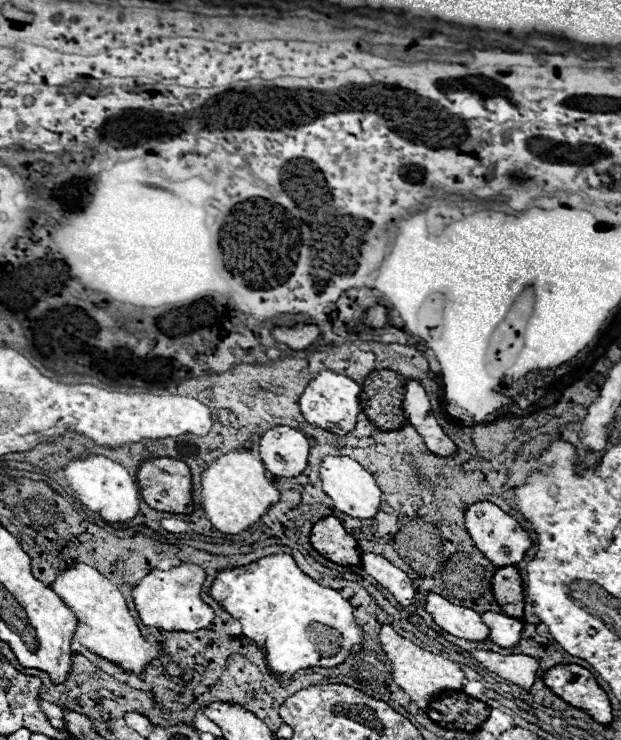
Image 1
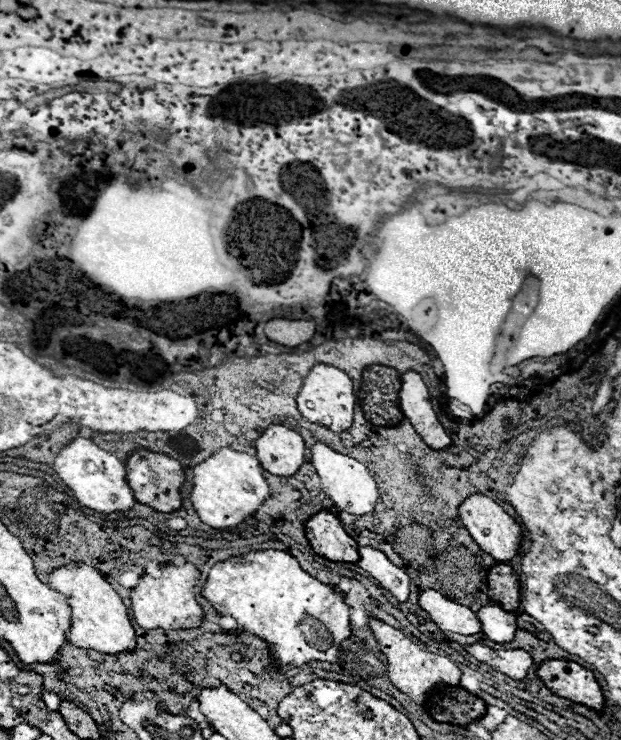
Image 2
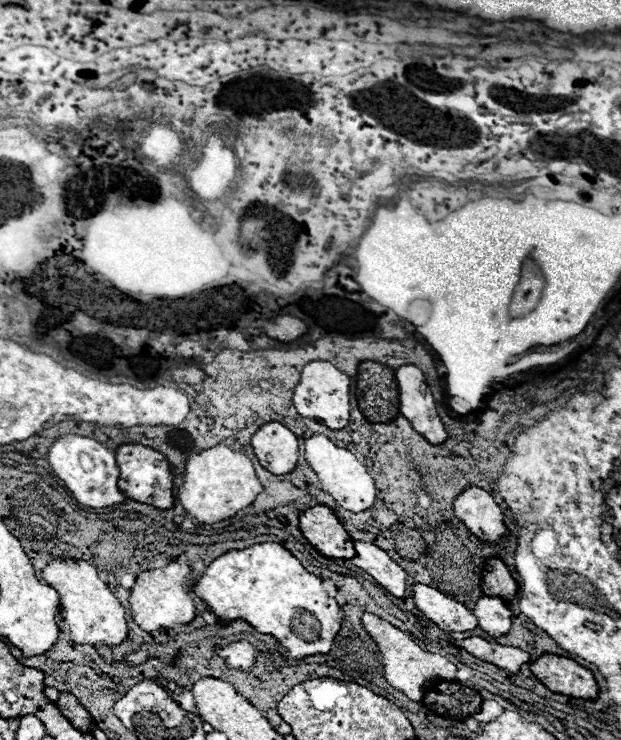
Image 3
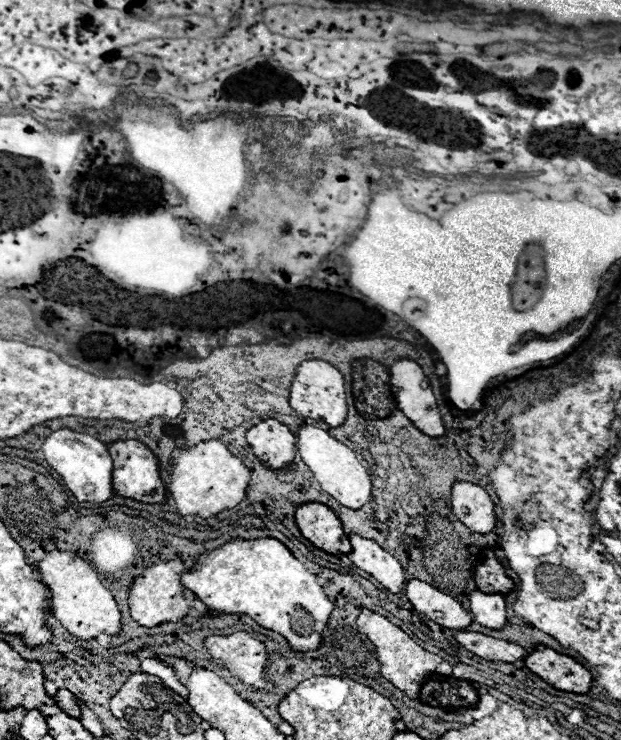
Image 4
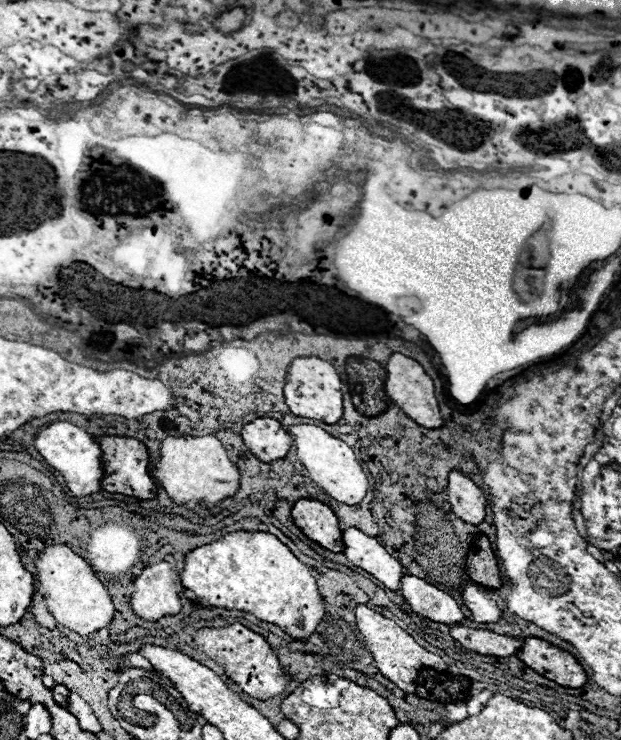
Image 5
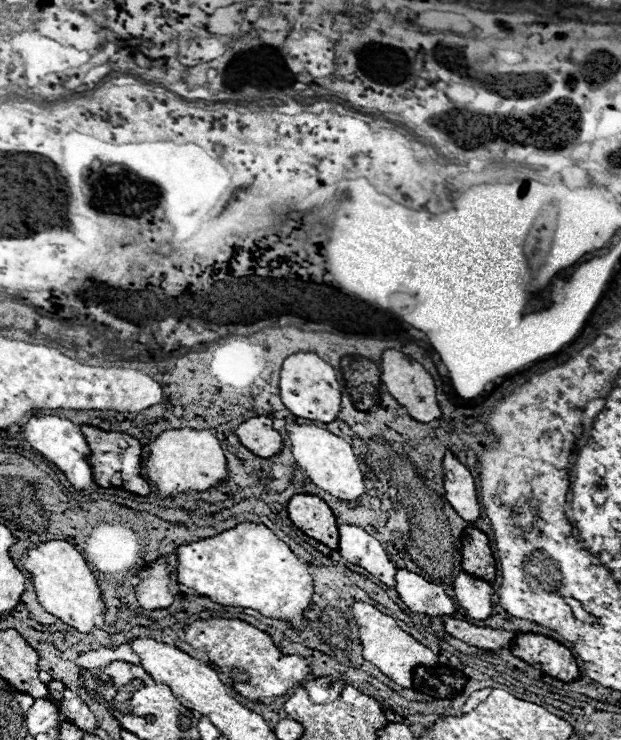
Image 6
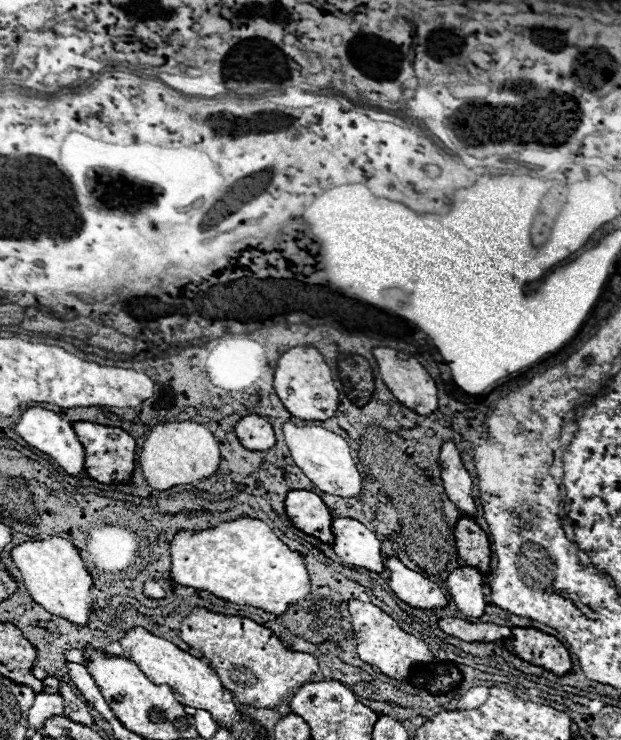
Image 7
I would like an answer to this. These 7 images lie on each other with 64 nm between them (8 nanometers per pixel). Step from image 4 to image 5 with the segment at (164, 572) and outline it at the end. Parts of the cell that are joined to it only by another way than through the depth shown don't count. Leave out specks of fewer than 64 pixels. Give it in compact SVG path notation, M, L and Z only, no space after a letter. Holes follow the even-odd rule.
M238 530L190 550L184 558L180 582L206 604L226 610L246 610L260 620L268 618L268 622L280 626L292 638L306 640L324 616L324 604L320 602L312 570L268 532ZM174 564L146 566L134 580L132 610L144 620L158 620L168 614L178 614L182 602L176 590L178 572Z

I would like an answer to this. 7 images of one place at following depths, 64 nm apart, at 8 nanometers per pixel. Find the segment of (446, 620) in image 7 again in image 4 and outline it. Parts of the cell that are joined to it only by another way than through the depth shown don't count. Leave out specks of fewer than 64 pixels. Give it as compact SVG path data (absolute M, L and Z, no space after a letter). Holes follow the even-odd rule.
M456 630L454 638L460 642L460 646L464 646L466 650L470 650L472 654L476 654L484 660L516 662L516 660L522 660L526 656L526 650L520 644L508 642L508 640L498 640L498 638L480 634L480 632Z

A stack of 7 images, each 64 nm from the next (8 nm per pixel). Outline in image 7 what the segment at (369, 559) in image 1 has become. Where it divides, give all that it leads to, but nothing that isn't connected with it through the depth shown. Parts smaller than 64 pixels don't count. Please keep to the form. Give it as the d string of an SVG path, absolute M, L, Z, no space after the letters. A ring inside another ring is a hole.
M334 518L332 534L334 542L330 546L344 562L386 574L382 566L384 556L380 554L380 540L362 522L354 518Z

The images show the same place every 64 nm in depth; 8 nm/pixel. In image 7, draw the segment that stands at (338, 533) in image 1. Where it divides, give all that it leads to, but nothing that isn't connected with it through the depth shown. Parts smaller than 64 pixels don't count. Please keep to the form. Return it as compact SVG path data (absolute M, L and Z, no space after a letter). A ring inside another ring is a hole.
M290 490L284 498L286 516L292 520L292 524L322 542L330 544L334 540L332 536L332 516L322 498L308 490Z

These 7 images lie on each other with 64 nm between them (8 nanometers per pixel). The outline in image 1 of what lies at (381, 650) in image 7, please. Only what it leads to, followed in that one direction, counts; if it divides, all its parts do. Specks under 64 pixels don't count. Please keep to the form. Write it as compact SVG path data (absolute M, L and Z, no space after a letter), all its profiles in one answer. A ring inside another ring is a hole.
M382 624L380 632L378 632L380 644L384 654L388 656L388 660L392 662L392 680L396 682L396 686L400 686L410 698L412 702L416 702L422 710L426 710L426 704L430 702L430 698L438 692L444 690L462 690L464 686L464 672L460 670L460 666L444 656L436 656L432 652L426 652L422 648L418 648L414 642L410 642L408 638L400 636L392 626Z

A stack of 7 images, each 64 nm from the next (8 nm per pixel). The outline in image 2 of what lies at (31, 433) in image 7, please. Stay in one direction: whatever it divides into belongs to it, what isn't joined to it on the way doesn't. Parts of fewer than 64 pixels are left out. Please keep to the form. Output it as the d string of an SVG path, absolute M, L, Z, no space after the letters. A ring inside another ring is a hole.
M76 436L70 442L66 442L60 452L56 454L52 468L62 478L62 482L74 492L74 498L96 512L110 514L110 512L126 512L134 506L136 498L126 482L126 470L124 464L110 452L96 446L92 440Z

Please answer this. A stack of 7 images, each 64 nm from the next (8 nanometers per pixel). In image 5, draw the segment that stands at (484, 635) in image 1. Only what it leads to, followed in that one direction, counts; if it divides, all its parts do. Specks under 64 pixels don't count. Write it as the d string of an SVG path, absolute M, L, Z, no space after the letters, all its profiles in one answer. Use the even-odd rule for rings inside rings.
M404 574L400 578L400 592L406 600L406 604L412 608L412 612L426 616L434 622L442 624L456 624L464 620L464 614L458 606L458 602L446 594L444 590L428 584L426 580Z

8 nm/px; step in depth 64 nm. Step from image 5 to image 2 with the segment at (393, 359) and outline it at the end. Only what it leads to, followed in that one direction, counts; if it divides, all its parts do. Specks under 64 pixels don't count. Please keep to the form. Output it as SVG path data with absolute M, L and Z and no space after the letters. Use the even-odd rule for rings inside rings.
M406 370L402 374L402 388L400 388L400 408L414 430L424 438L424 442L434 448L442 450L452 444L450 436L444 432L442 424L436 418L436 412L430 402L428 388L422 376L414 370Z

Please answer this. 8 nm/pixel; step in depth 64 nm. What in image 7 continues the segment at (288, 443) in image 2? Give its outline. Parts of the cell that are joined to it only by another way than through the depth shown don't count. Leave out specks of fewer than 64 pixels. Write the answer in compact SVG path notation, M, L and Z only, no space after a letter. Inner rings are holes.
M256 414L240 418L234 426L234 432L242 446L246 446L248 450L268 450L276 442L272 424Z

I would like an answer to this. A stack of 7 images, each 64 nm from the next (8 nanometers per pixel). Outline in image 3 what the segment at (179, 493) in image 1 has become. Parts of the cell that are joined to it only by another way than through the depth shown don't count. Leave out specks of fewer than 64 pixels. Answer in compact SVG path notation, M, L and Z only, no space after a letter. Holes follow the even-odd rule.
M122 444L116 450L116 464L120 464L120 488L124 488L124 494L136 502L152 504L156 508L172 508L174 504L174 474L166 462L166 458L142 444Z

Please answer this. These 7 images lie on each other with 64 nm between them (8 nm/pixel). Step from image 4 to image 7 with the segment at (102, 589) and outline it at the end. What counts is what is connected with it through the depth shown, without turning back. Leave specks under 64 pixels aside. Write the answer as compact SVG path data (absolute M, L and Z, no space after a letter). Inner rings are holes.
M48 536L46 540L22 542L10 550L10 558L14 566L20 570L22 584L36 602L48 608L48 612L70 620L72 624L80 626L88 624L92 578L86 572L82 558L78 556L78 550L72 542L58 536Z

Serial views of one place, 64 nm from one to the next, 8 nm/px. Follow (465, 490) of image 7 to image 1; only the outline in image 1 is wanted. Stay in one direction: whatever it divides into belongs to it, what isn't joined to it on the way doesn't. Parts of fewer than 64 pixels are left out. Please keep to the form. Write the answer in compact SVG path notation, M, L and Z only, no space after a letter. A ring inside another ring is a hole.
M488 500L474 502L472 506L468 506L464 510L464 522L466 522L466 528L468 528L474 544L478 546L478 550L496 568L504 568L504 566L518 564L524 558L524 552L532 546L530 534L512 516L508 516L504 510L500 510L496 504L488 502Z

